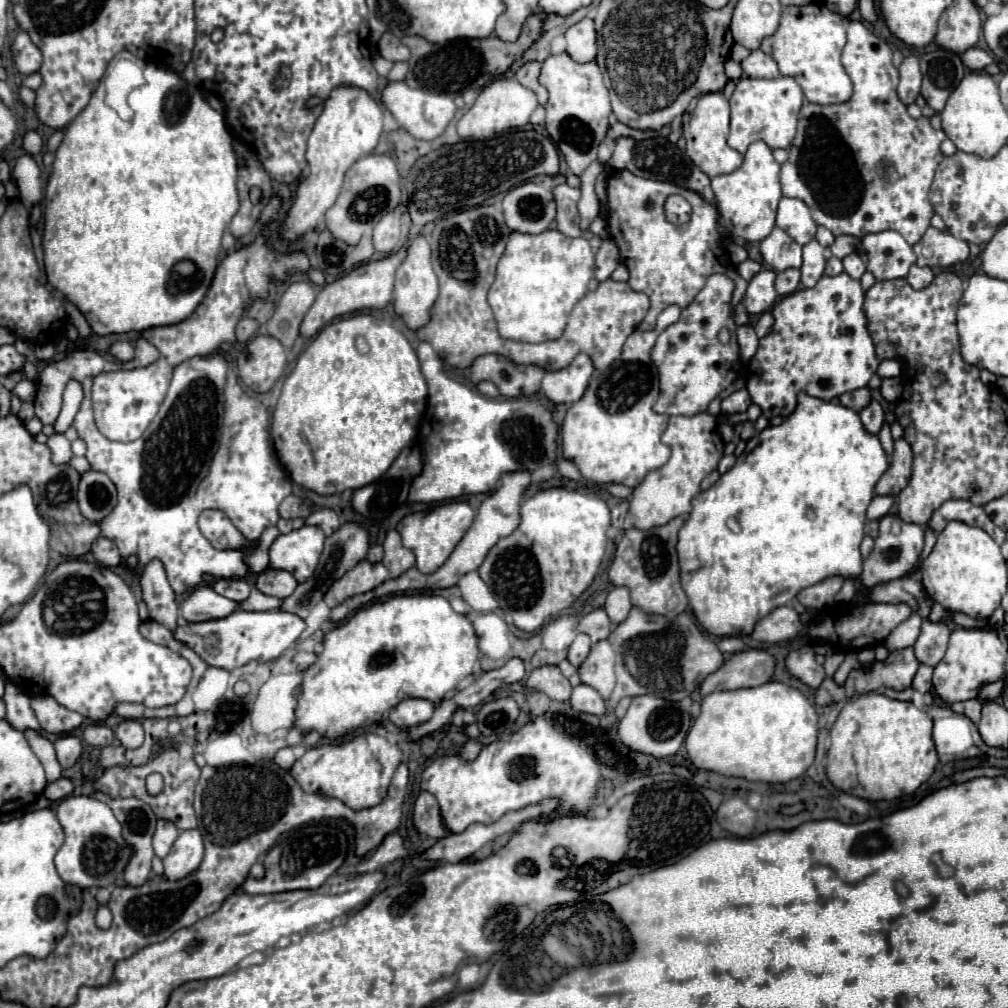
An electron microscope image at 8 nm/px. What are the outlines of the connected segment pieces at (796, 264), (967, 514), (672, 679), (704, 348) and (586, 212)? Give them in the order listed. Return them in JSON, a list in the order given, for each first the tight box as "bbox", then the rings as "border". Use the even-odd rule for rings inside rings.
[{"bbox":[760,228,802,272],"border":[[[774,228],[768,238],[760,242],[760,252],[764,264],[774,268],[776,272],[784,272],[788,268],[800,268],[802,264],[802,246],[796,244],[782,228]]]},{"bbox":[926,500,1006,544],"border":[[[948,500],[948,502],[944,502],[932,514],[932,518],[928,520],[926,526],[932,528],[936,534],[940,534],[950,520],[960,520],[960,522],[966,522],[966,524],[972,524],[972,526],[986,530],[996,540],[996,544],[1002,544],[1006,538],[1004,530],[1000,530],[996,524],[992,524],[988,514],[984,512],[984,508],[972,504],[970,500]]]},{"bbox":[608,606,724,706],"border":[[[638,606],[632,608],[628,618],[620,622],[608,636],[616,652],[616,688],[608,698],[610,706],[616,706],[622,698],[654,694],[664,700],[680,702],[690,696],[704,676],[716,672],[724,664],[724,654],[708,640],[696,626],[690,614],[682,612],[676,618],[660,614],[646,614]]]},{"bbox":[652,276,740,416],"border":[[[710,276],[698,296],[682,310],[680,320],[658,336],[652,348],[652,362],[660,376],[660,398],[654,404],[656,412],[668,416],[692,416],[704,412],[708,404],[734,382],[734,364],[740,360],[740,350],[736,342],[732,292],[734,282],[728,276]],[[722,328],[728,328],[730,332],[728,344],[718,340]]]},{"bbox":[578,160,604,230],"border":[[[594,160],[580,176],[582,178],[582,198],[578,202],[578,212],[580,212],[580,228],[582,230],[588,230],[588,226],[600,212],[600,202],[594,192],[594,182],[602,170],[604,170],[604,166],[598,160]]]}]

